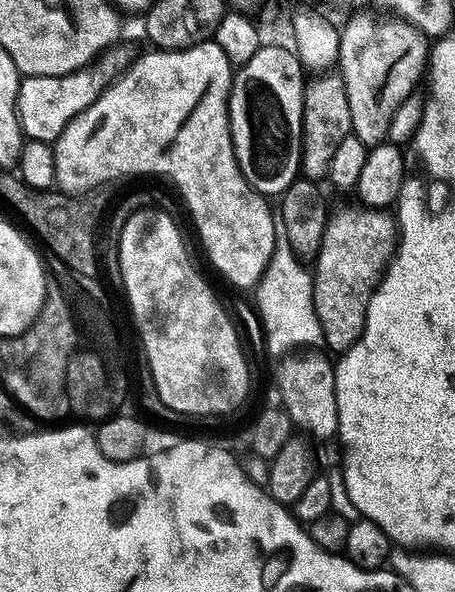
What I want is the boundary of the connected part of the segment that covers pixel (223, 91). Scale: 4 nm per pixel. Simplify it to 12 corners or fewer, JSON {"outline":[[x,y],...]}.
{"outline":[[149,49],[66,124],[56,186],[180,189],[212,266],[251,291],[274,210],[242,176],[234,67]]}

